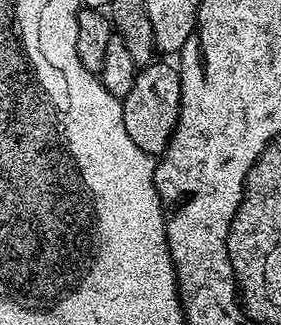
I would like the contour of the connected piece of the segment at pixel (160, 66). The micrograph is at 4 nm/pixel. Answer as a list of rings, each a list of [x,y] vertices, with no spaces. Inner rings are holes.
[[[154,60],[148,66],[140,67],[136,71],[129,91],[121,98],[123,108],[123,125],[127,127],[127,136],[143,148],[151,156],[160,156],[165,153],[177,126],[181,111],[181,72],[172,61]]]

